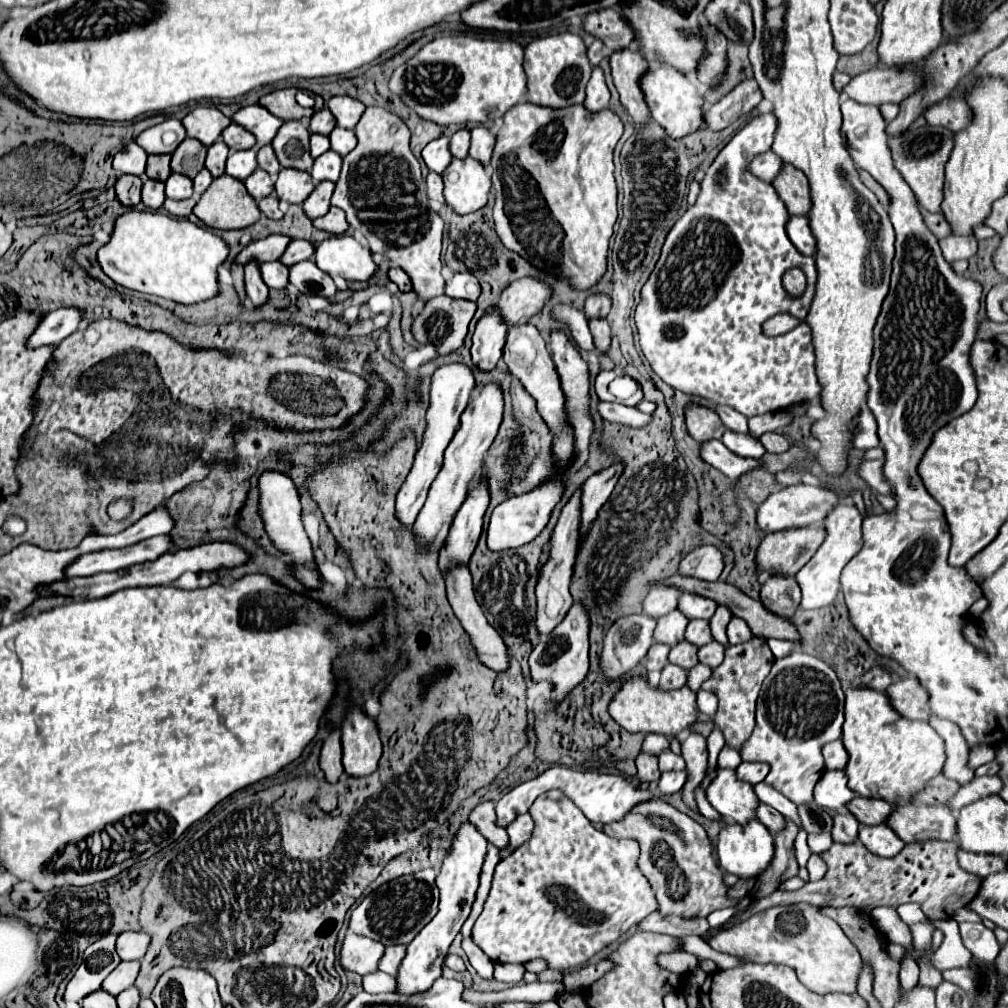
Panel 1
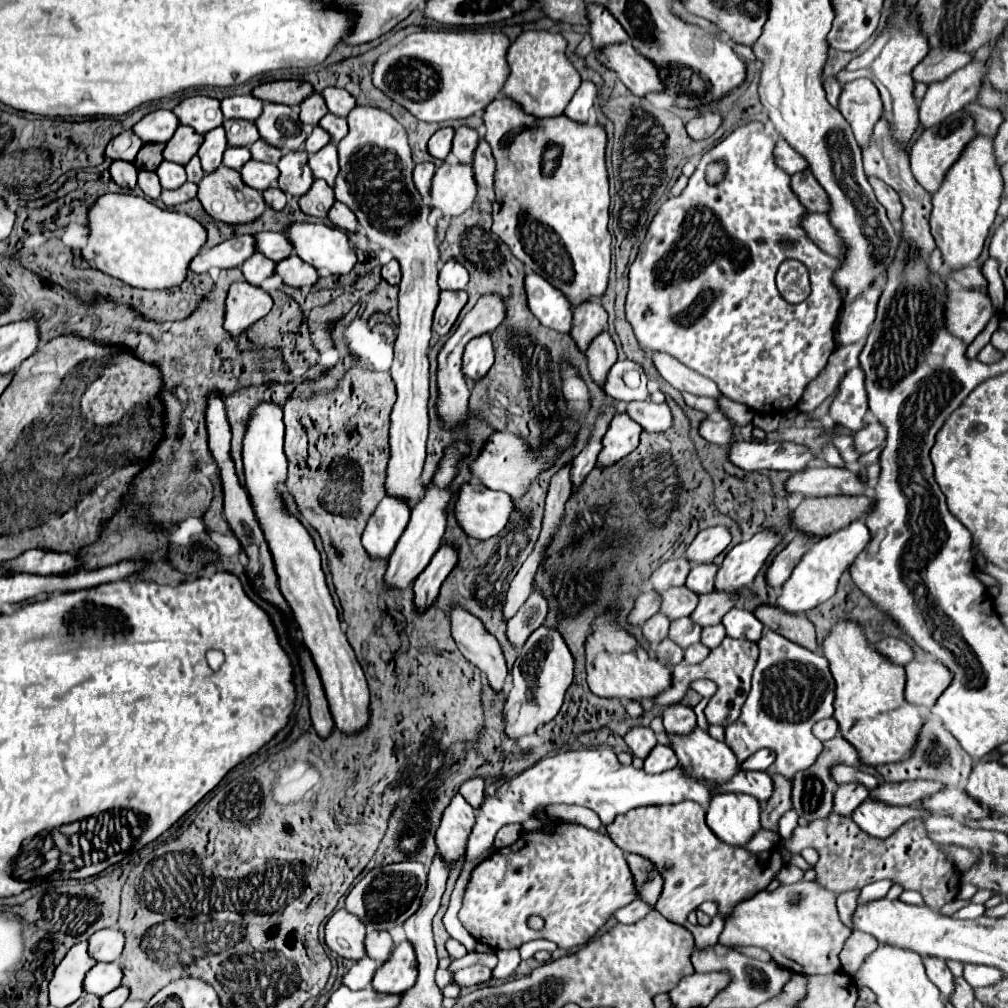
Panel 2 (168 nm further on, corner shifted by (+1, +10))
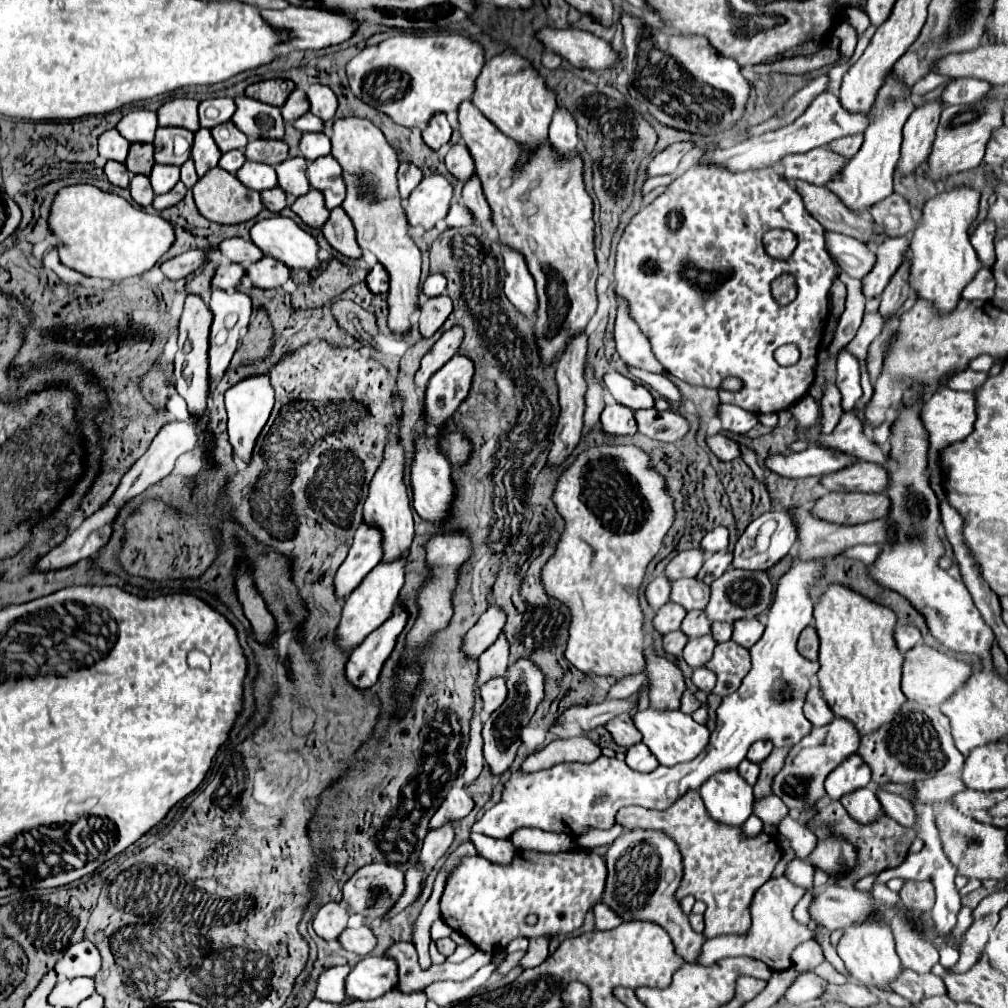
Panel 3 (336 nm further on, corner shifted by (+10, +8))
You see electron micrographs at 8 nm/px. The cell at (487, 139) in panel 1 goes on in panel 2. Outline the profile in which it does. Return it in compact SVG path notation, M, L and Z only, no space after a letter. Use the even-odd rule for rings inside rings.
M480 140L476 154L474 154L474 162L472 162L472 170L474 170L474 178L476 184L480 188L492 188L494 184L494 156L490 152L490 146L486 144L486 140Z

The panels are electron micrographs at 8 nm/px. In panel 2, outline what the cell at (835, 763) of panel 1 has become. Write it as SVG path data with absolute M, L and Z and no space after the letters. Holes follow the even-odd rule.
M826 718L826 720L818 720L818 724L814 724L814 736L818 740L830 740L834 738L838 732L838 722L834 718Z

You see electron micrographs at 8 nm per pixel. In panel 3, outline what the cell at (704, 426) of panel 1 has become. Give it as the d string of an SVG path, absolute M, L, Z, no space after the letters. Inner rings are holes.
M725 434L707 436L707 446L723 462L729 462L729 460L733 460L733 458L739 456L739 444L733 438L725 436Z

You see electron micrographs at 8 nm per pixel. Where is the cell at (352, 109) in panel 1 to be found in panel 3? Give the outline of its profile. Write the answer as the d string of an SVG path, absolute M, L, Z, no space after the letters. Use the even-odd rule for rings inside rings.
M313 84L307 92L309 102L311 102L311 114L319 116L321 120L331 120L337 112L337 96L333 94L331 88L323 86L323 84Z

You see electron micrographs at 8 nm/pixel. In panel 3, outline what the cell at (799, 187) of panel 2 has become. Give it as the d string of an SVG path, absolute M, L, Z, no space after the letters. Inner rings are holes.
M795 182L795 190L801 194L805 210L823 224L825 230L853 236L861 242L883 242L883 232L875 228L871 218L855 216L845 204L829 192L827 186L813 186L809 182ZM877 232L877 236L875 236Z

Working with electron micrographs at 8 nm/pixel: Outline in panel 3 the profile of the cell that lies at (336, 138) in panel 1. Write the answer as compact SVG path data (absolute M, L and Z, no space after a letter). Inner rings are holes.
M307 112L303 118L299 118L293 126L295 126L297 130L301 130L301 132L323 132L323 130L325 130L323 120L317 118L317 116L311 114L311 112Z

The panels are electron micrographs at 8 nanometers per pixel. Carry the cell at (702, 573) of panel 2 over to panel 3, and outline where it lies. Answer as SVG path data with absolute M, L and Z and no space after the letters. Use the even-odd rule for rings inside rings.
M717 552L717 554L709 554L705 560L705 566L701 566L697 578L701 578L701 582L711 584L713 580L717 580L729 566L731 566L733 554L731 552Z

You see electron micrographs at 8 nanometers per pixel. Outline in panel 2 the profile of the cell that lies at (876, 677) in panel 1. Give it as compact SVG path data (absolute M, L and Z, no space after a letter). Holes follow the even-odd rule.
M884 638L876 644L878 652L882 652L884 656L888 656L894 664L908 664L914 658L914 650L908 642L900 640L900 638Z

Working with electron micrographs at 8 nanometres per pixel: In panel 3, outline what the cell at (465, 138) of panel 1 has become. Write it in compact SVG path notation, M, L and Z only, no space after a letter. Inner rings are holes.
M453 144L445 156L445 166L447 170L457 176L459 180L469 180L471 174L475 172L475 166L473 166L473 158L467 150L465 144Z

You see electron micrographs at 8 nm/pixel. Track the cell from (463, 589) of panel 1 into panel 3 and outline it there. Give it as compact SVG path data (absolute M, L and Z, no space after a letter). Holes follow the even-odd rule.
M493 678L493 680L485 682L485 686L479 686L479 694L483 700L483 712L491 714L493 710L497 710L501 706L501 702L507 696L505 678Z

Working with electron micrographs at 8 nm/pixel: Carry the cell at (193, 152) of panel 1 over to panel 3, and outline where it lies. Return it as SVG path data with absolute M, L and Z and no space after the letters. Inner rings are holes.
M159 128L155 136L155 162L157 164L175 164L181 166L189 156L175 156L173 152L173 138L175 136L185 136L189 142L193 142L193 132L185 128Z

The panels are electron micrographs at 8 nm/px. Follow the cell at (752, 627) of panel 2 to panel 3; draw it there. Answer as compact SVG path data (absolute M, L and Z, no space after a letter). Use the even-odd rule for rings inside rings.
M745 618L745 620L737 620L733 622L733 636L731 640L741 644L743 648L751 648L763 634L763 624L757 618Z

